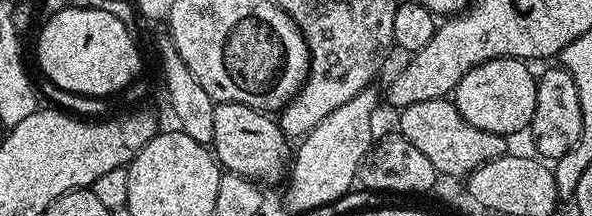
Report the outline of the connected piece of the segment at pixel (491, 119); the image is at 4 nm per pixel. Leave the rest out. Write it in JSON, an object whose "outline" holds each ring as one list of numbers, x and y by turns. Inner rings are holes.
{"outline":[[500,56,476,64,463,74,461,81,454,86,451,99,471,126,479,126,479,130,494,132,500,136,512,137,512,132,524,133,535,114,535,90,537,76,524,60,516,60,513,56]]}

